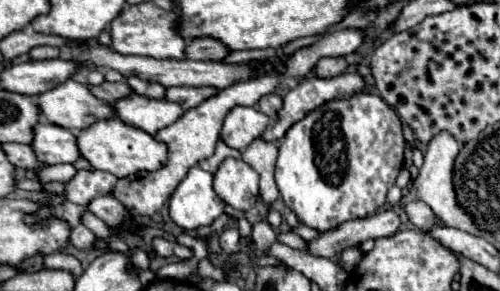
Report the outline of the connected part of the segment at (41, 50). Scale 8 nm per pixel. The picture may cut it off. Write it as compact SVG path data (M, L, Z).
M36 46L30 50L30 58L32 60L50 60L50 58L58 58L60 50L52 48L52 46Z

